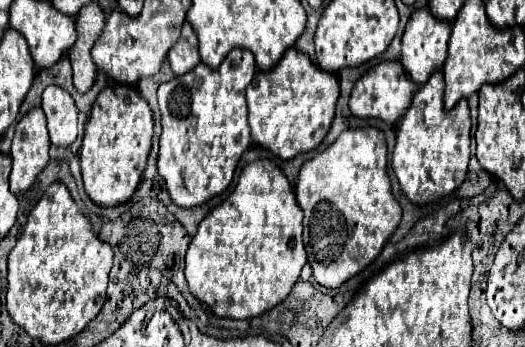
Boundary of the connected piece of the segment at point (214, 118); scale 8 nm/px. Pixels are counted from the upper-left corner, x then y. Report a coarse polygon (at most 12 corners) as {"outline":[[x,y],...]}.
{"outline":[[247,49],[161,83],[159,175],[223,193],[251,143]]}

